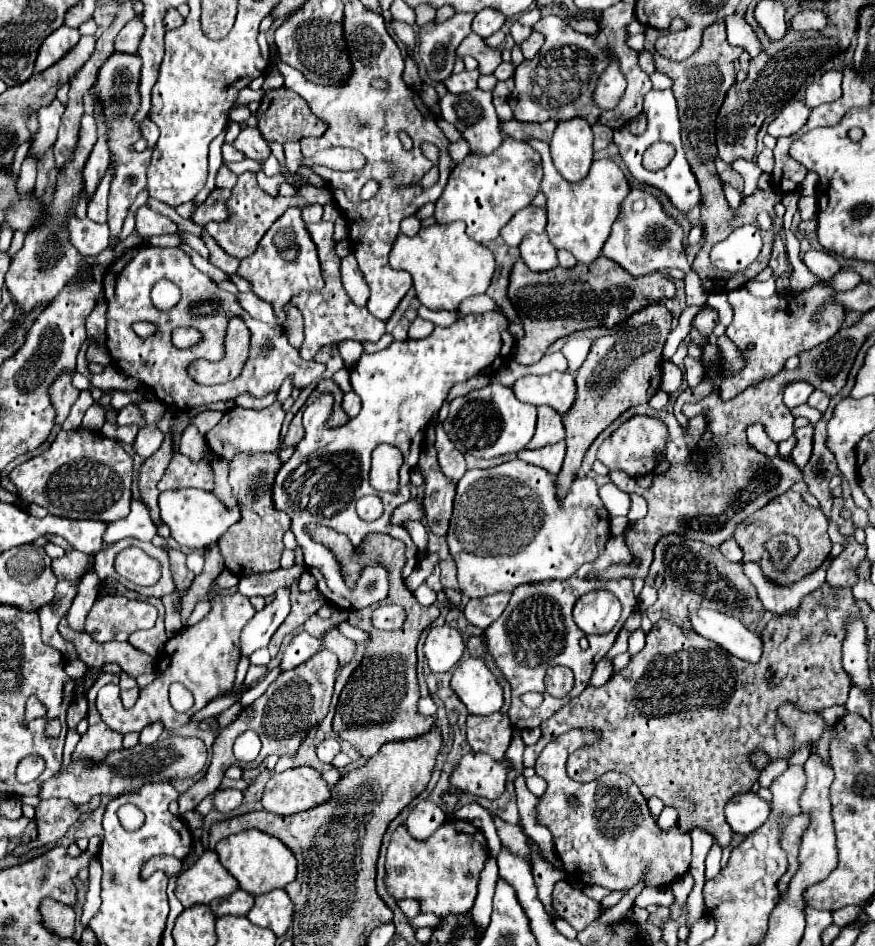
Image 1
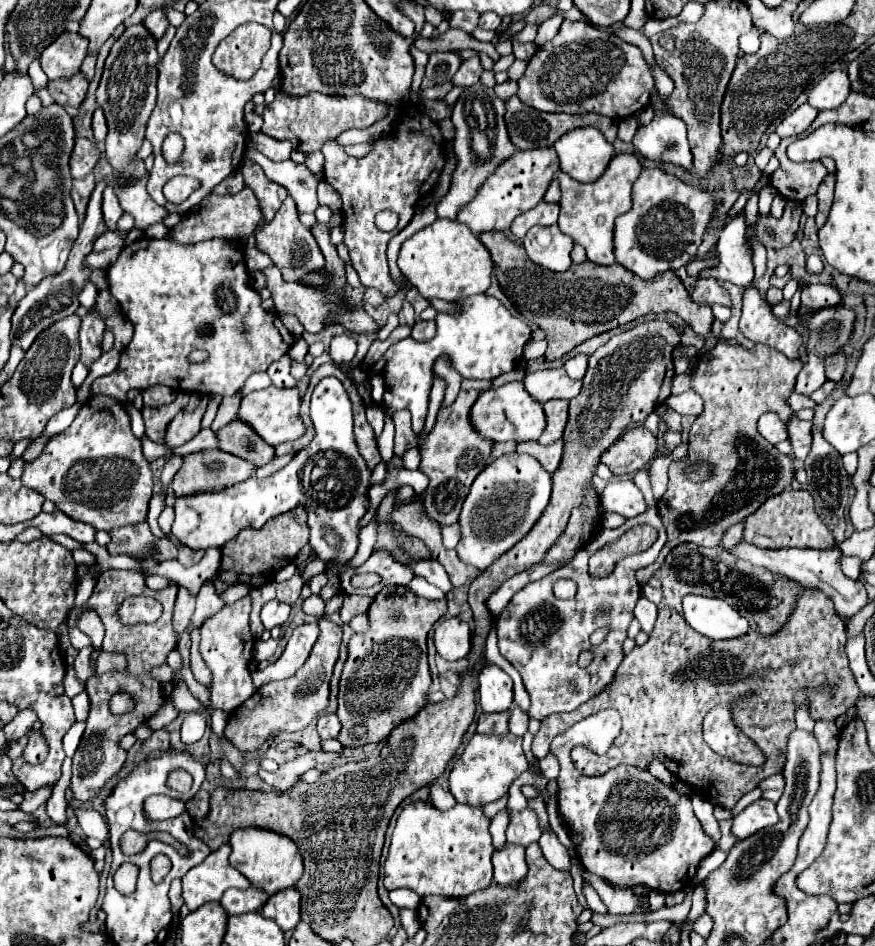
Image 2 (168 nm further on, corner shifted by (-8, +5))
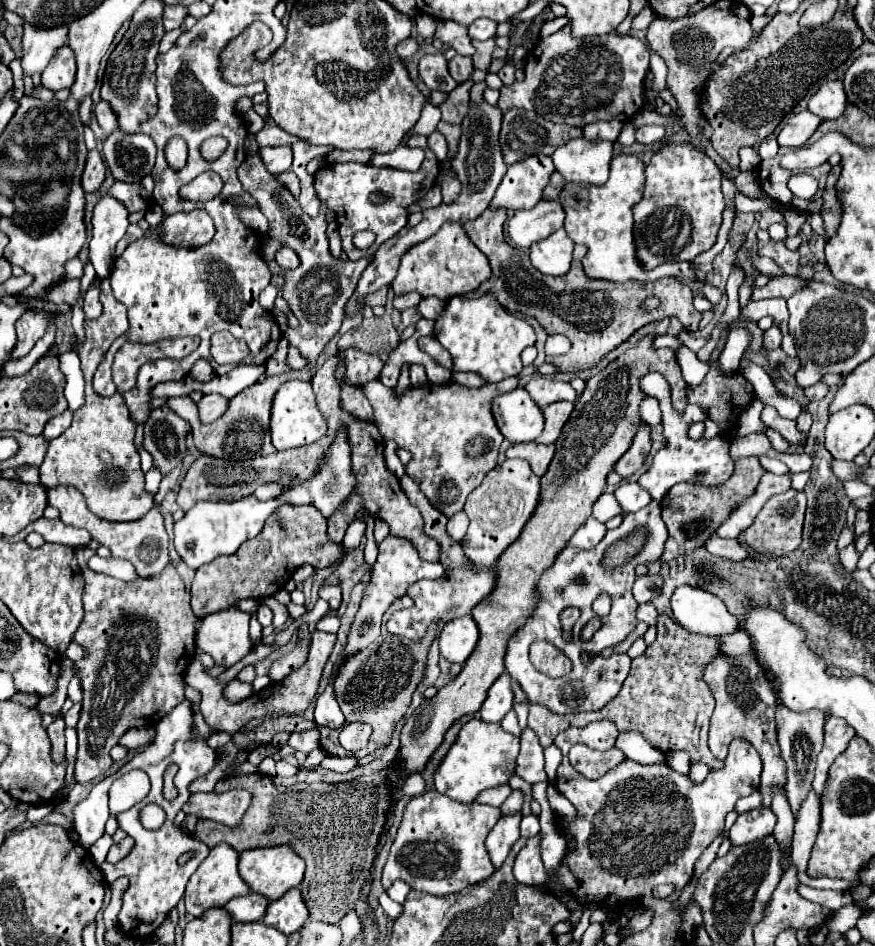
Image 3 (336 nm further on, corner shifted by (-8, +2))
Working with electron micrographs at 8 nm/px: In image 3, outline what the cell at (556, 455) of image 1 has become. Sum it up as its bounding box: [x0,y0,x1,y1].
[505,443,555,477]

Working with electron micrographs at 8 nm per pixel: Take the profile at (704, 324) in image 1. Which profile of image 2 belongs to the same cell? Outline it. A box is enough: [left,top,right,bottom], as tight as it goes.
[479,232,719,360]

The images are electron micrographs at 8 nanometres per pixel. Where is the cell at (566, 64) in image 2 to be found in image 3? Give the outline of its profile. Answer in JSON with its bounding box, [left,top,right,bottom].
[497,25,649,127]

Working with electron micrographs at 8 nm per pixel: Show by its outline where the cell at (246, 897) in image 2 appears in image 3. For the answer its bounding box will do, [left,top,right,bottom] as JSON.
[225,893,267,923]

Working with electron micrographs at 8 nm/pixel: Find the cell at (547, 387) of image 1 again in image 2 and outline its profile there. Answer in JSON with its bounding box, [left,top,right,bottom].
[523,368,581,402]

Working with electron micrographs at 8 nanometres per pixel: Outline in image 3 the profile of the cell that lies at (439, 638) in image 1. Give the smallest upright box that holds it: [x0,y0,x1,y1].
[439,615,479,663]

